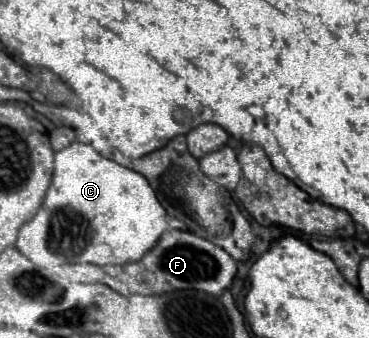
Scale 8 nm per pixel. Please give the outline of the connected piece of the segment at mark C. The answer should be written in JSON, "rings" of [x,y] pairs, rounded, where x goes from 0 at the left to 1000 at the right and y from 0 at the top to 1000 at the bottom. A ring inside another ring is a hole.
{"rings":[[[184,299],[171,308],[149,308],[149,314],[187,320],[184,367],[203,382],[206,417],[220,405],[236,423],[198,420],[182,438],[149,450],[149,497],[144,497],[133,562],[122,574],[117,615],[100,627],[100,639],[89,651],[79,651],[57,669],[51,704],[46,704],[46,734],[62,757],[73,757],[100,787],[165,787],[165,781],[187,781],[187,775],[241,775],[241,781],[263,781],[263,787],[371,775],[388,763],[393,746],[404,746],[425,722],[431,698],[453,680],[453,669],[458,669],[453,633],[447,633],[442,609],[431,604],[404,538],[377,509],[333,497],[312,473],[312,462],[322,462],[322,456],[339,462],[333,450],[322,450],[322,414],[285,408],[279,391],[257,370],[222,370],[220,352],[209,352],[206,328],[190,325],[190,311],[182,308],[198,305],[198,299]]]}

